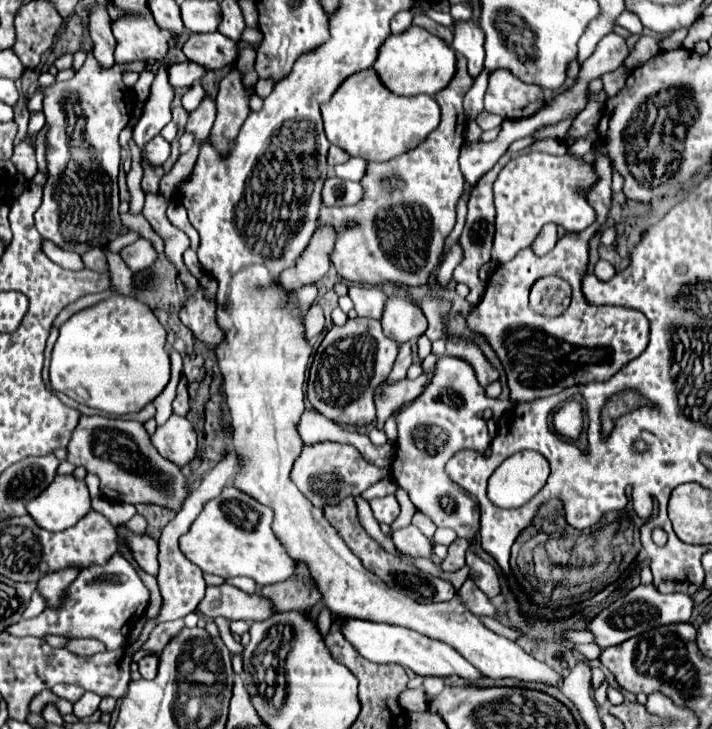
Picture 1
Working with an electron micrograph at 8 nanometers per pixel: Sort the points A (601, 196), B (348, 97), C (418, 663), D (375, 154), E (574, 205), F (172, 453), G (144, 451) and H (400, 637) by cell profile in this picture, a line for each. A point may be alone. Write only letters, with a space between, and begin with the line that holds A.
A
B D
C H
E
F
G

